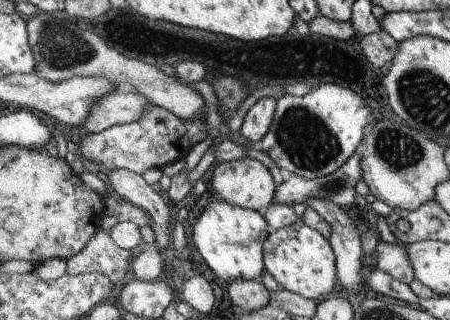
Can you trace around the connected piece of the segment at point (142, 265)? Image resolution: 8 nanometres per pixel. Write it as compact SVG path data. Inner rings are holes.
M150 225L140 227L142 240L146 244L146 249L136 257L134 261L134 279L144 282L152 282L159 276L163 276L163 270L167 265L163 262L160 249L157 247L154 231Z

